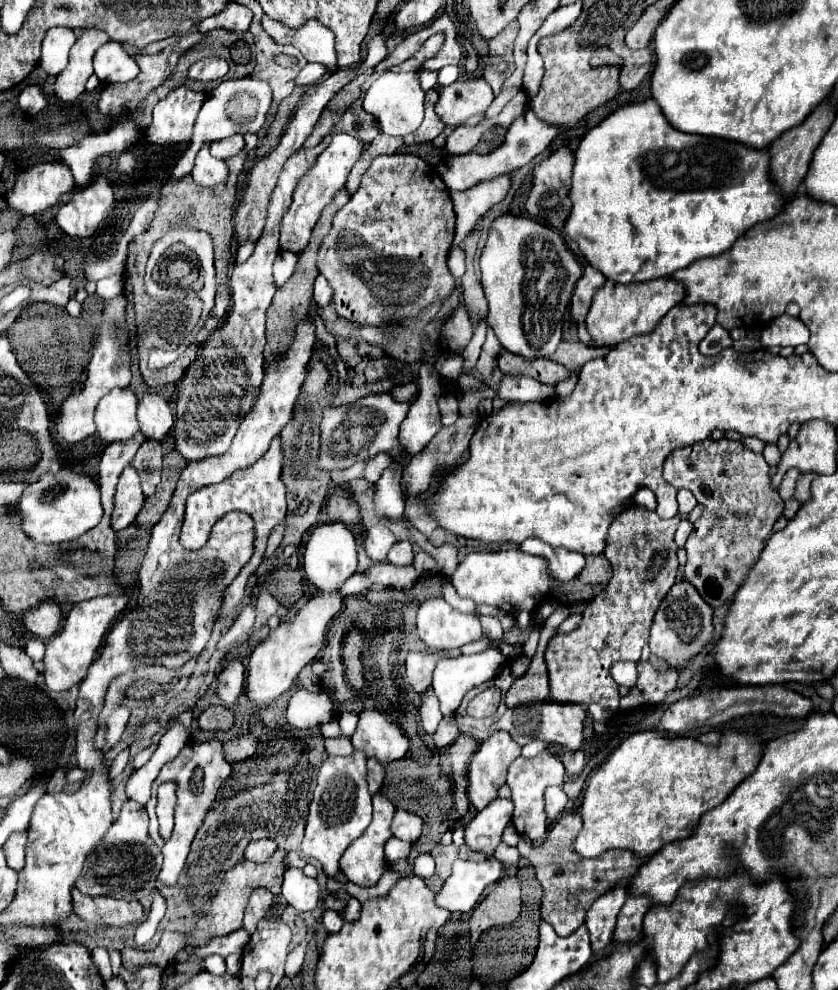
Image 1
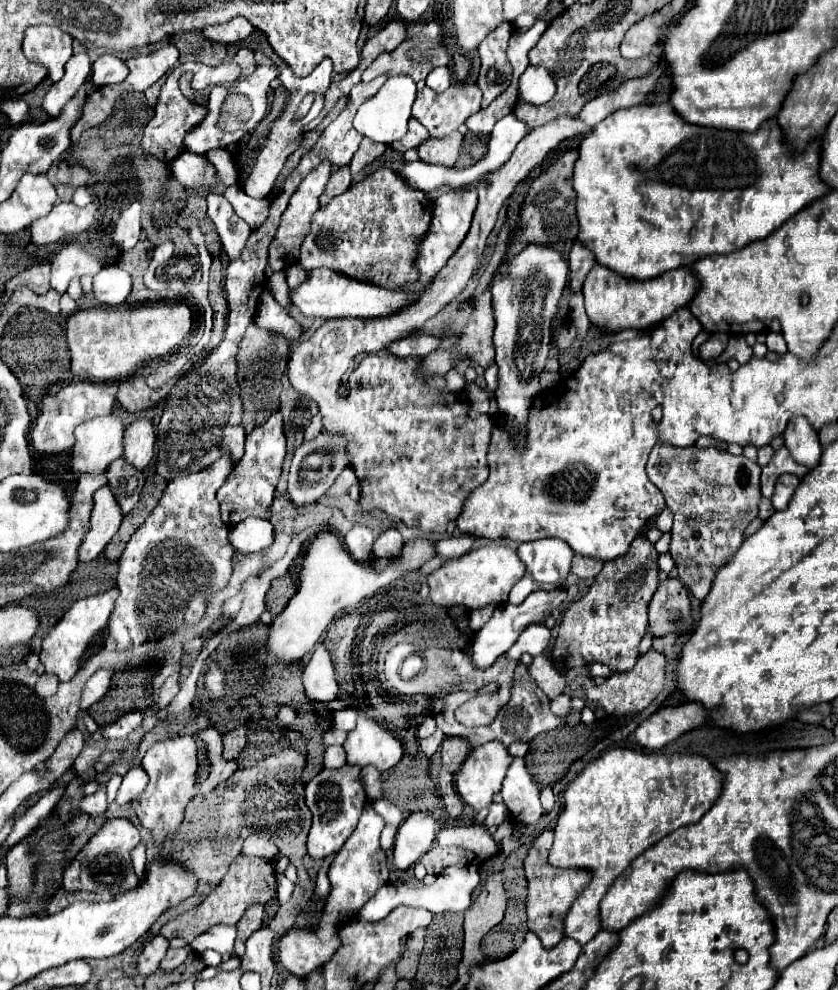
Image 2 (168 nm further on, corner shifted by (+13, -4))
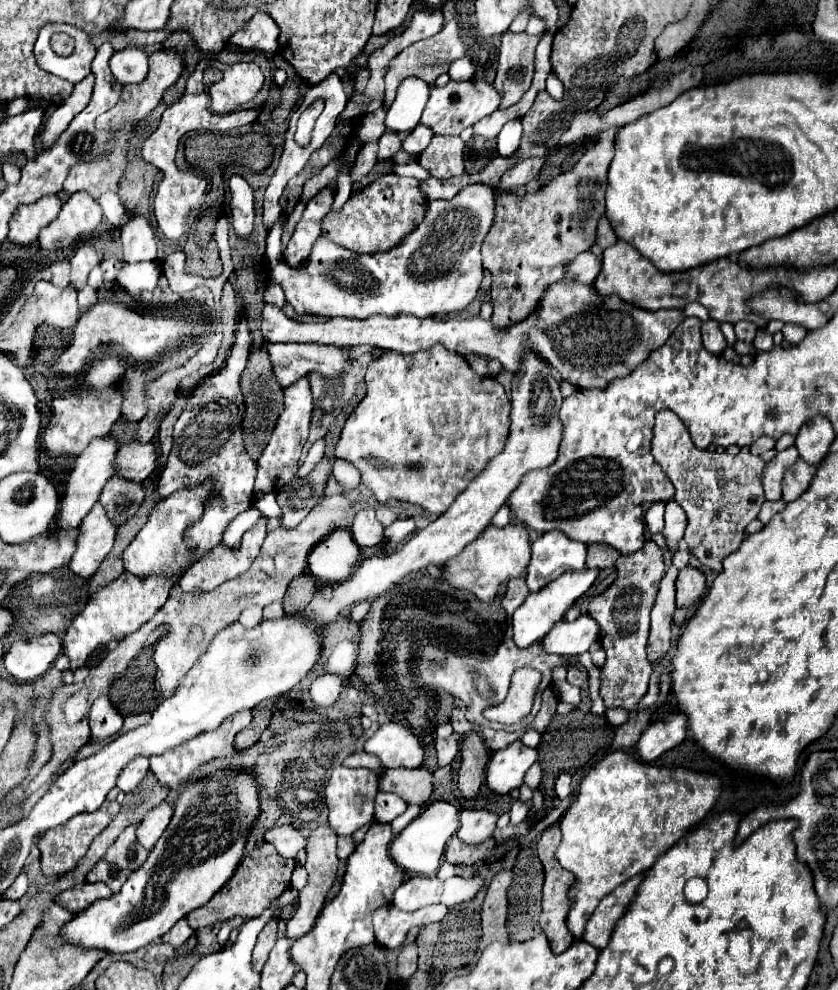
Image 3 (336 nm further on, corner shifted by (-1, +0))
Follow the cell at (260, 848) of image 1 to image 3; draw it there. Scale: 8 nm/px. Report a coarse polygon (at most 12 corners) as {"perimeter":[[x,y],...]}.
{"perimeter":[[291,826],[265,832],[265,842],[289,860],[305,848],[305,838]]}

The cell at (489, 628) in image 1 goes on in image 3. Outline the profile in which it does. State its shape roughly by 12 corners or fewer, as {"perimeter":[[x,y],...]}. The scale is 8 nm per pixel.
{"perimeter":[[523,578],[507,586],[501,604],[511,616],[529,596]]}

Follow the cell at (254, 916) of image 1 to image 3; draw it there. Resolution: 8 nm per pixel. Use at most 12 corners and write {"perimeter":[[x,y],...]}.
{"perimeter":[[277,918],[259,934],[253,968],[261,972],[277,940]]}

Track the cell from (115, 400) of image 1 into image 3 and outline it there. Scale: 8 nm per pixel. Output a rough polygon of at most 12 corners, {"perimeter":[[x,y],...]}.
{"perimeter":[[99,436],[75,458],[57,516],[75,528],[115,474],[119,440]]}

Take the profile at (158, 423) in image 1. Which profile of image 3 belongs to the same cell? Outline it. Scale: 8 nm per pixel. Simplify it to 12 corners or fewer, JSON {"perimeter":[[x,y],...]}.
{"perimeter":[[155,442],[119,448],[117,474],[143,482],[157,470]]}

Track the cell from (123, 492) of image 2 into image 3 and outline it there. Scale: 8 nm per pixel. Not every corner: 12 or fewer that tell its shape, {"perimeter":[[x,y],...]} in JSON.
{"perimeter":[[111,476],[101,504],[117,522],[127,522],[141,506],[141,482]]}

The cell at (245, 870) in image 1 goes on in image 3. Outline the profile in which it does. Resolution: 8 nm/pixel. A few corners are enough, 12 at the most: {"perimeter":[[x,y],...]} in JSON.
{"perimeter":[[271,844],[243,858],[193,930],[233,916],[257,918],[291,884],[293,862]]}

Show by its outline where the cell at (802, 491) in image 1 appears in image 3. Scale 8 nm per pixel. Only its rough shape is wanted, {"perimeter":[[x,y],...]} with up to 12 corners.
{"perimeter":[[799,458],[785,472],[783,500],[809,488],[817,466]]}

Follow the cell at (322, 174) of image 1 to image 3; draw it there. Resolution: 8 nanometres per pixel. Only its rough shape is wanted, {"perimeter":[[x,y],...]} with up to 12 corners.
{"perimeter":[[323,188],[311,198],[285,250],[297,266],[321,236],[321,218],[331,210],[335,192]]}

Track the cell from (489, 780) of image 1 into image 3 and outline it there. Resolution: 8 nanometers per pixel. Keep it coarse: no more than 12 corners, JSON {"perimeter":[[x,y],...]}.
{"perimeter":[[517,740],[491,754],[485,782],[507,796],[523,784],[537,750]]}

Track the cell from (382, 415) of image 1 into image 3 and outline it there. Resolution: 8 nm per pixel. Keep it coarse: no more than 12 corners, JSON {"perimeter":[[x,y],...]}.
{"perimeter":[[335,458],[277,492],[281,526],[297,526],[323,498]]}

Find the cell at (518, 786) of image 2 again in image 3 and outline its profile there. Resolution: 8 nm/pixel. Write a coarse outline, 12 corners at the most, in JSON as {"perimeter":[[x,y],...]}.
{"perimeter":[[539,762],[527,770],[523,784],[533,792],[541,784],[541,764]]}

